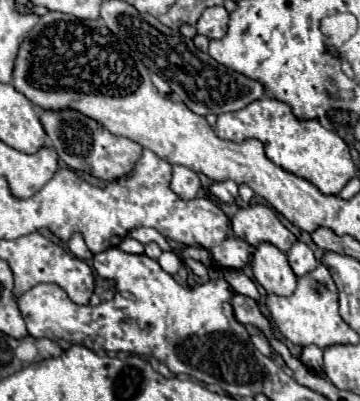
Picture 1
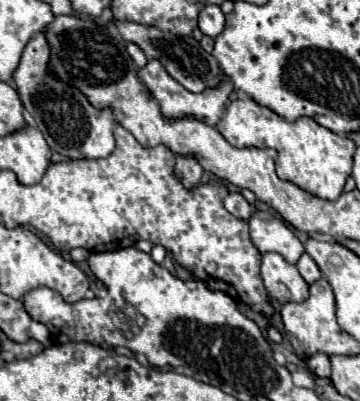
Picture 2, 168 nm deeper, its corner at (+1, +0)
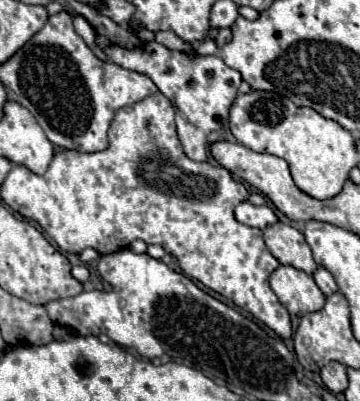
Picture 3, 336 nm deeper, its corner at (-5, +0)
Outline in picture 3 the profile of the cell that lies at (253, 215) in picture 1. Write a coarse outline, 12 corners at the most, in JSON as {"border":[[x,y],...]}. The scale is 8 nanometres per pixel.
{"border":[[283,222],[267,226],[263,238],[285,266],[315,272],[305,236]]}

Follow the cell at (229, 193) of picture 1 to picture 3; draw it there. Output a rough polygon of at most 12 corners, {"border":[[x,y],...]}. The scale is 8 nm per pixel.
{"border":[[241,202],[235,216],[241,224],[261,228],[279,222],[269,206]]}

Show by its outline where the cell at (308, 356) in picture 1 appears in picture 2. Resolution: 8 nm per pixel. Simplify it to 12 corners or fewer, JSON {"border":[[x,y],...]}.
{"border":[[313,354],[307,368],[317,376],[331,376],[329,356]]}

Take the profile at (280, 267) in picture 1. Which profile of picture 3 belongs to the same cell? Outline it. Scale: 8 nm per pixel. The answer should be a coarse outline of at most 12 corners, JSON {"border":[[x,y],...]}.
{"border":[[279,266],[271,288],[295,316],[319,312],[323,292],[309,274]]}

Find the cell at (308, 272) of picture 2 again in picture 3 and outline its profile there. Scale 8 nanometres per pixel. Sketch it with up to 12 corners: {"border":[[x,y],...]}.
{"border":[[317,268],[313,280],[325,296],[337,290],[333,276],[325,268]]}

